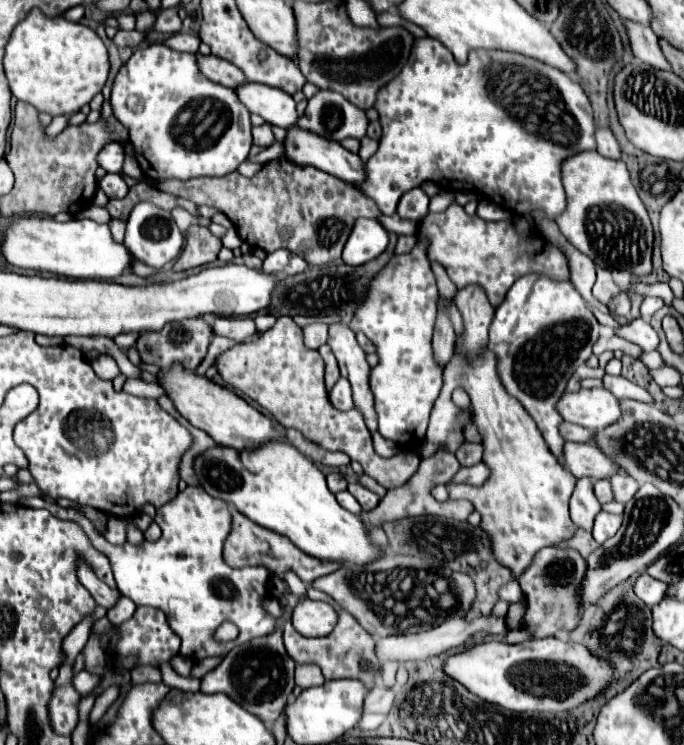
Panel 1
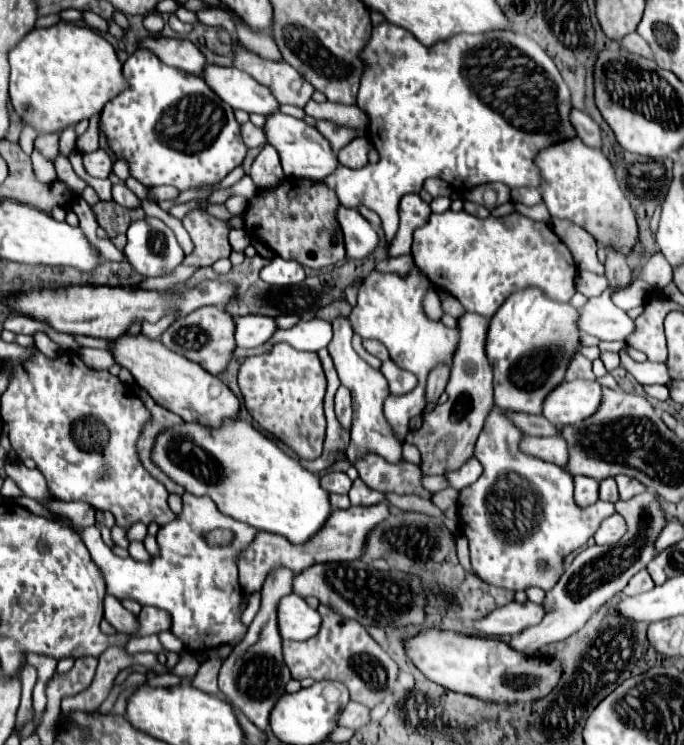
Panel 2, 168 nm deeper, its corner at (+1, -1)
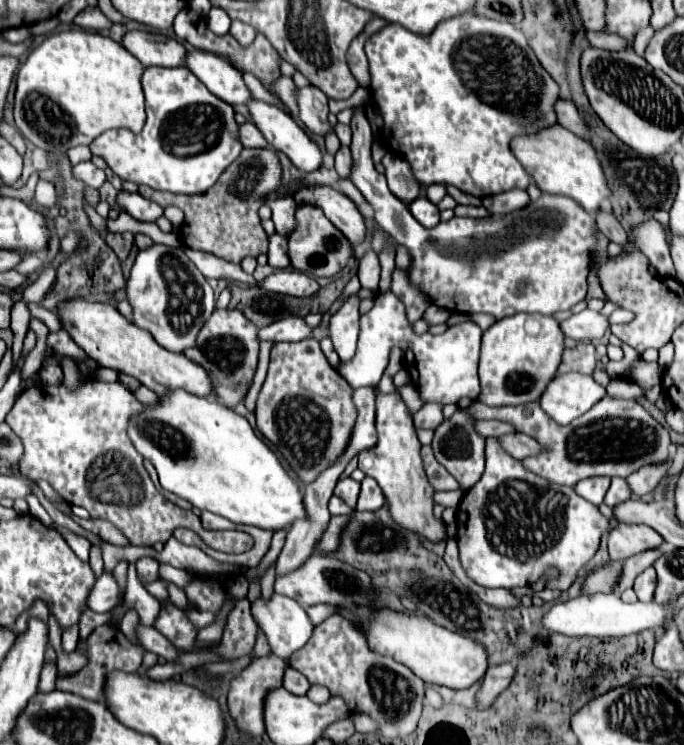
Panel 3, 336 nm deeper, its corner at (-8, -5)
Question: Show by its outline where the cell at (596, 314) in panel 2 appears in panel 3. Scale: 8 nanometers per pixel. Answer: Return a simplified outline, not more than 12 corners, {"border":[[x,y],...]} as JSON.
{"border":[[584,309],[560,323],[576,341],[600,339],[608,317]]}

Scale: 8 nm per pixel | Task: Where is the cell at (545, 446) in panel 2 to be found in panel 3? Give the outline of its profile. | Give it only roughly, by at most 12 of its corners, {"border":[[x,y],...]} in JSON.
{"border":[[506,433],[500,447],[516,459],[540,453],[524,433]]}

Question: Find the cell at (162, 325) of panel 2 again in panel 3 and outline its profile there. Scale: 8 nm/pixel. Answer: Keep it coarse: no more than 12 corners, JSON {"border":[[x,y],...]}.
{"border":[[182,247],[138,253],[132,323],[182,353],[214,291]]}

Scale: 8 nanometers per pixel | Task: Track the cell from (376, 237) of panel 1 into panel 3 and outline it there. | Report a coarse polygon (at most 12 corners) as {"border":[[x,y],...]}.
{"border":[[328,185],[294,193],[298,205],[316,205],[358,245],[366,233],[356,205]]}

